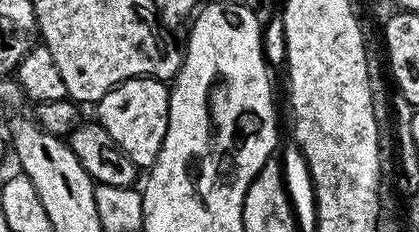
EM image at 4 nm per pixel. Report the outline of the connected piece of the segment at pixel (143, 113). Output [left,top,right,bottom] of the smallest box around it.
[95,76,170,169]

